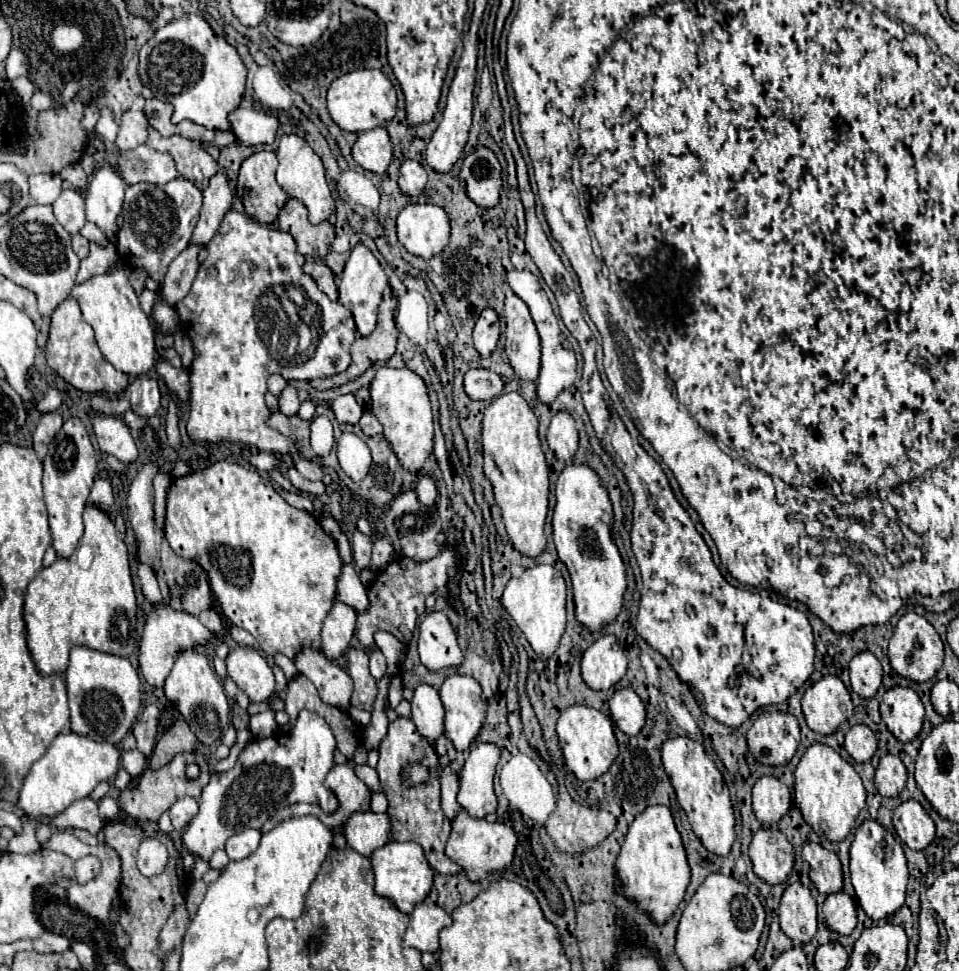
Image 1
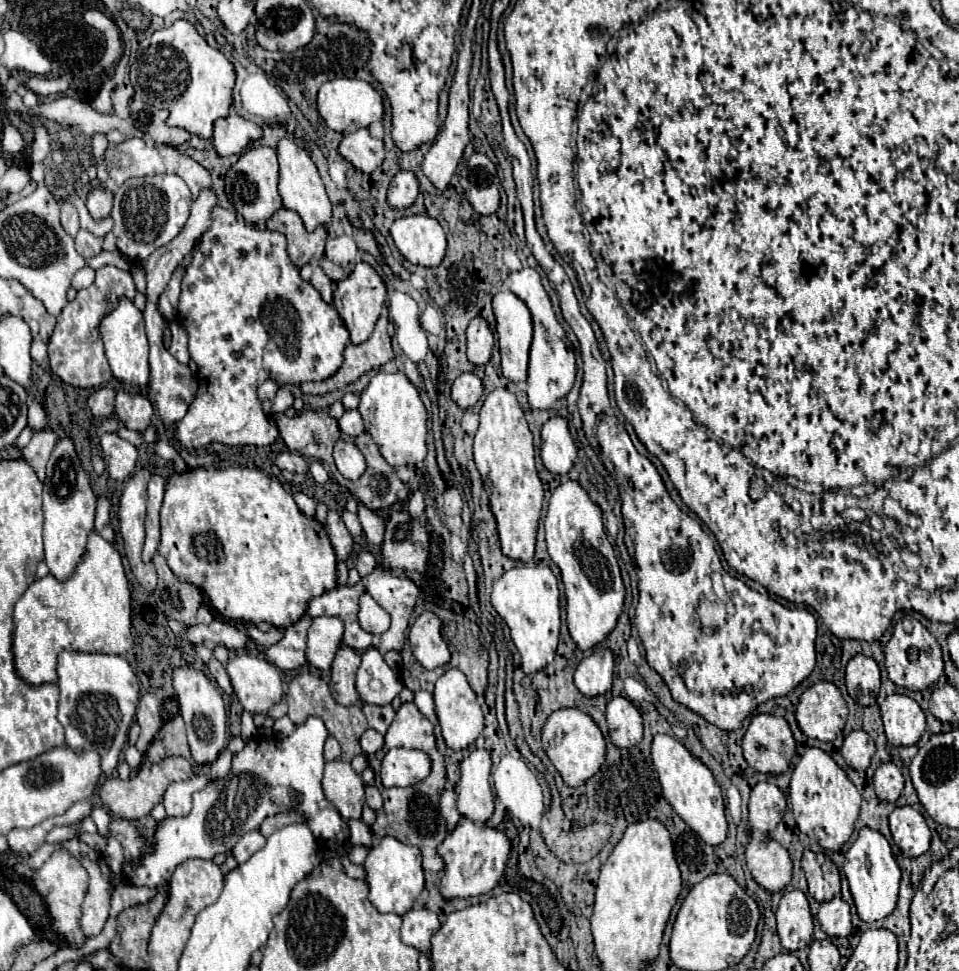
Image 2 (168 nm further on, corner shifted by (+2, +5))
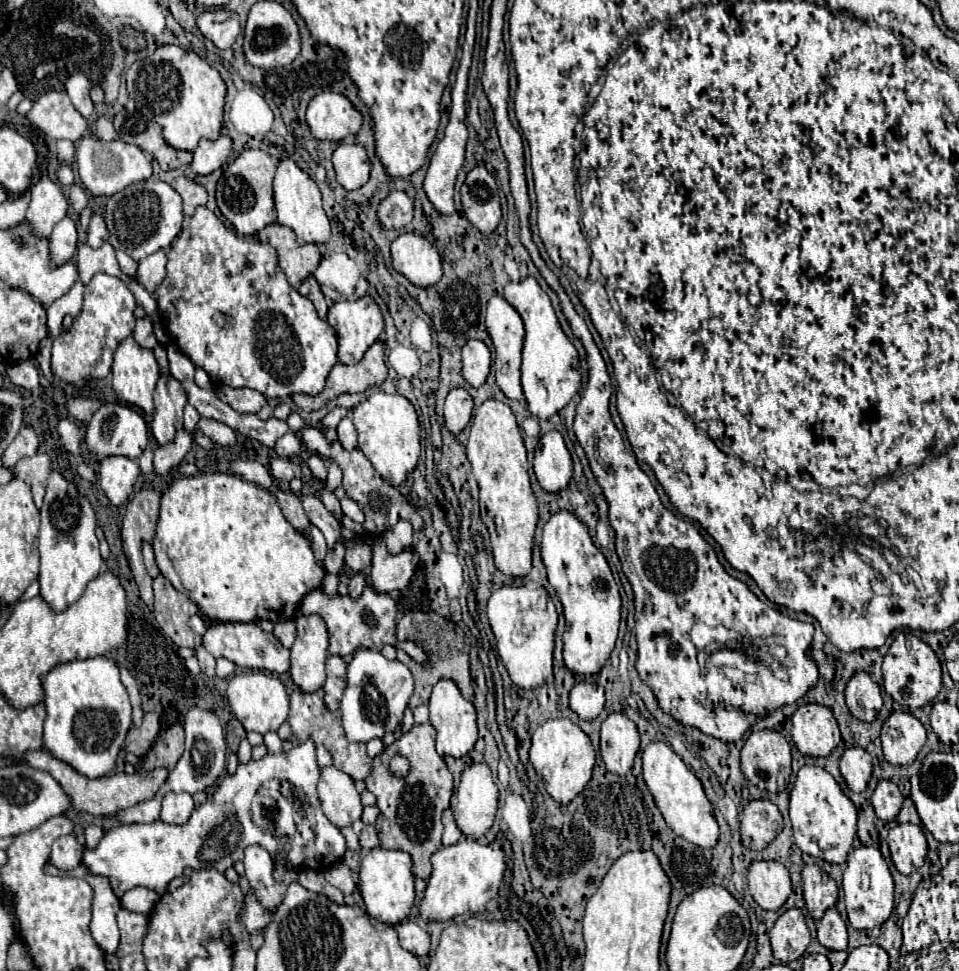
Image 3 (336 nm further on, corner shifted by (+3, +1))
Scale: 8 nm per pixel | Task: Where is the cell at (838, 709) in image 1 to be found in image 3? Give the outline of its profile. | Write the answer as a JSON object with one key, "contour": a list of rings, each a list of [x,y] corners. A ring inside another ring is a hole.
{"contour":[[[803,705],[795,711],[793,719],[793,743],[801,755],[827,757],[839,743],[839,727],[833,713],[823,705]]]}

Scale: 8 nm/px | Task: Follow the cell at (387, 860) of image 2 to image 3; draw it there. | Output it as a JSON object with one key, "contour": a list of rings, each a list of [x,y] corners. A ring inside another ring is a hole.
{"contour":[[[375,847],[369,851],[359,867],[359,889],[367,913],[385,925],[397,925],[411,913],[415,901],[415,877],[411,873],[411,857],[405,851],[389,851]]]}

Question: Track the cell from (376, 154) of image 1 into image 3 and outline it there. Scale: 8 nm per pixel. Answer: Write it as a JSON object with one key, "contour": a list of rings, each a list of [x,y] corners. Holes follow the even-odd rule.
{"contour":[[[341,143],[333,153],[333,169],[335,169],[337,181],[347,191],[355,191],[369,181],[371,165],[361,145]]]}

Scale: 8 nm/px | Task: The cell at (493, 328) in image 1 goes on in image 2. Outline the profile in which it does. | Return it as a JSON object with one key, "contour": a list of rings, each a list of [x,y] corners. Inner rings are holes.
{"contour":[[[476,317],[470,321],[468,331],[468,359],[474,365],[486,365],[492,357],[492,345],[494,345],[494,335],[484,317]]]}

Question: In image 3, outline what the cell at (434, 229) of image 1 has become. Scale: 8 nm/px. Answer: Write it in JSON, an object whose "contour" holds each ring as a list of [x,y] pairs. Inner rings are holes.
{"contour":[[[403,233],[391,243],[391,265],[417,287],[433,287],[443,275],[437,249],[417,233]]]}

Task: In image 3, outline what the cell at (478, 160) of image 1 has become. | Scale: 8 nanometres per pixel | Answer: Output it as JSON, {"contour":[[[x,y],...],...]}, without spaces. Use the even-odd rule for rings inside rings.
{"contour":[[[475,167],[463,187],[461,187],[461,205],[473,227],[483,235],[489,235],[497,229],[501,221],[501,201],[499,189],[493,175],[485,167]]]}

